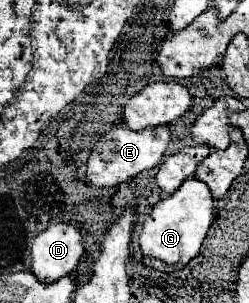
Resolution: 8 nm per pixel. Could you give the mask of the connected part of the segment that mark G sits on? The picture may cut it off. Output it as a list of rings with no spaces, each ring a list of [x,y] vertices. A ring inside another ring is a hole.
[[[194,177],[186,179],[176,193],[172,193],[164,201],[158,201],[158,207],[154,207],[146,217],[140,233],[142,263],[148,269],[162,273],[172,273],[174,269],[186,267],[188,261],[198,255],[212,221],[214,221],[214,199],[208,187]]]

